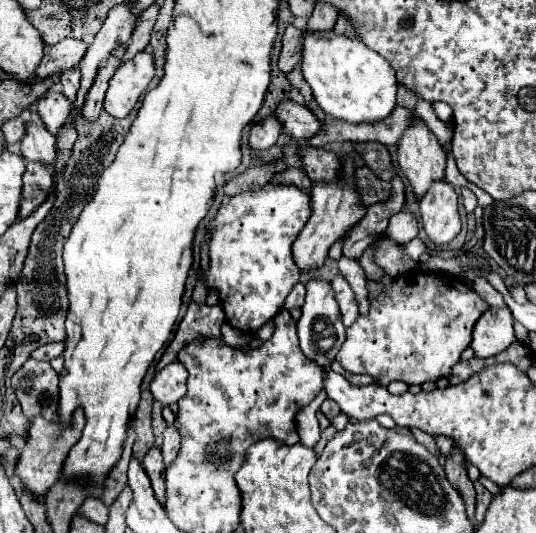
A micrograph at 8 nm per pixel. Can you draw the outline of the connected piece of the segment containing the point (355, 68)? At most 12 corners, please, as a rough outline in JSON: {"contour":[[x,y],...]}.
{"contour":[[305,32],[301,70],[319,108],[375,124],[397,106],[391,64]]}

